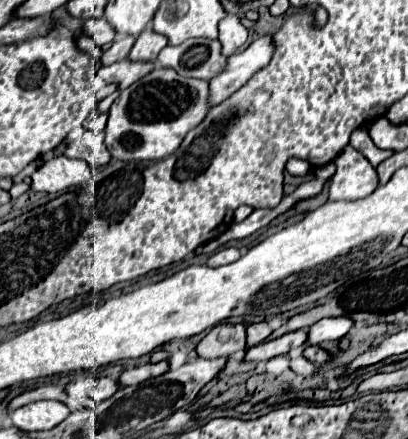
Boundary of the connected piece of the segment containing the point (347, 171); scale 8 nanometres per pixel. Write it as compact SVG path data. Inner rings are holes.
M344 147L334 159L336 175L330 181L330 201L354 201L368 197L378 187L376 169L354 147Z

